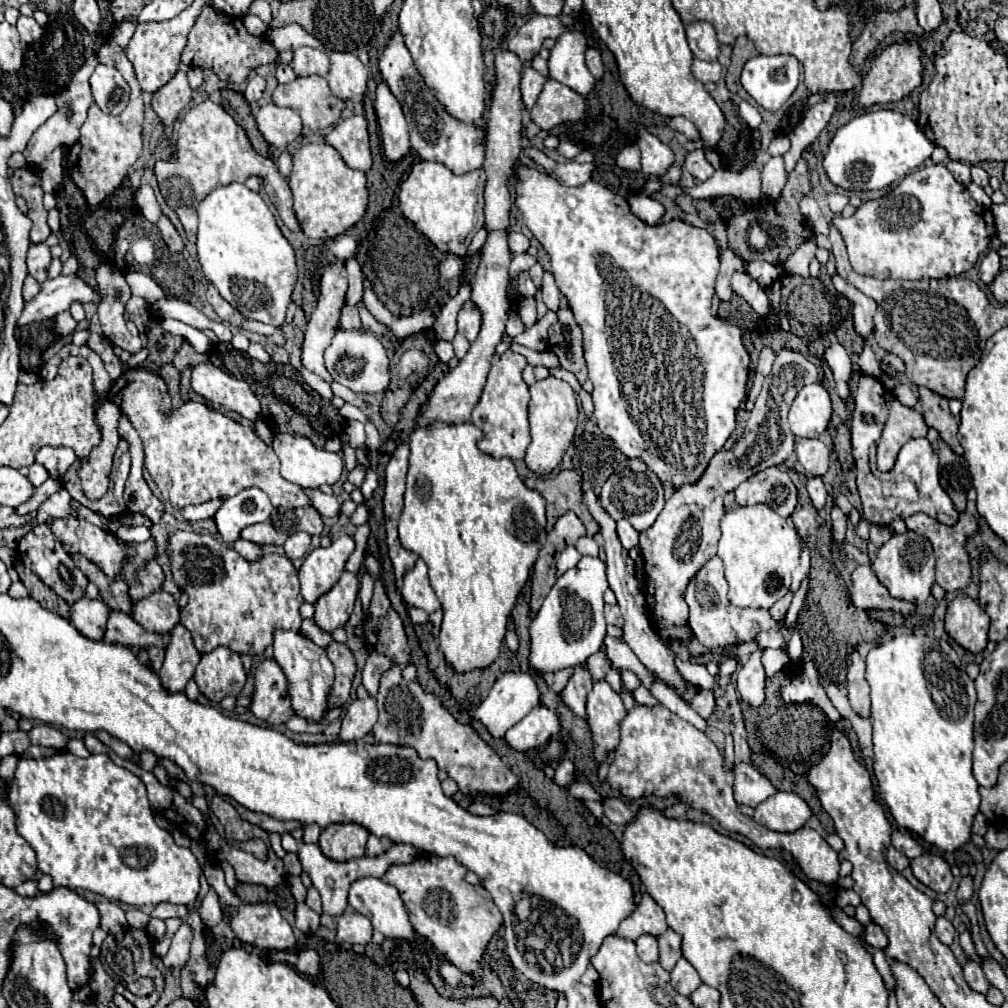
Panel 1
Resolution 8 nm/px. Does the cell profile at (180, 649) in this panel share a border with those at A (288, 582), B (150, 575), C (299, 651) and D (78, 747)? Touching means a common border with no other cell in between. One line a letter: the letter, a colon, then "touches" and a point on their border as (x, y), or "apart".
A: touches (191, 638)
B: apart
C: apart
D: apart

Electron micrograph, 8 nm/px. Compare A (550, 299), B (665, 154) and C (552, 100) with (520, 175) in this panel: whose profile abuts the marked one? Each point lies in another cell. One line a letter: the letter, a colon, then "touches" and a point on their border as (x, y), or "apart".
A: touches (555, 283)
B: apart
C: apart

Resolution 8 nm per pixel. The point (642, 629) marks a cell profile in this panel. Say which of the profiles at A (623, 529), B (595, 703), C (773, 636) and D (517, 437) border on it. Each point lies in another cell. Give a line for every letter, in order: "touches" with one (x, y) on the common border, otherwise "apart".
A: touches (619, 539)
B: apart
C: apart
D: apart

